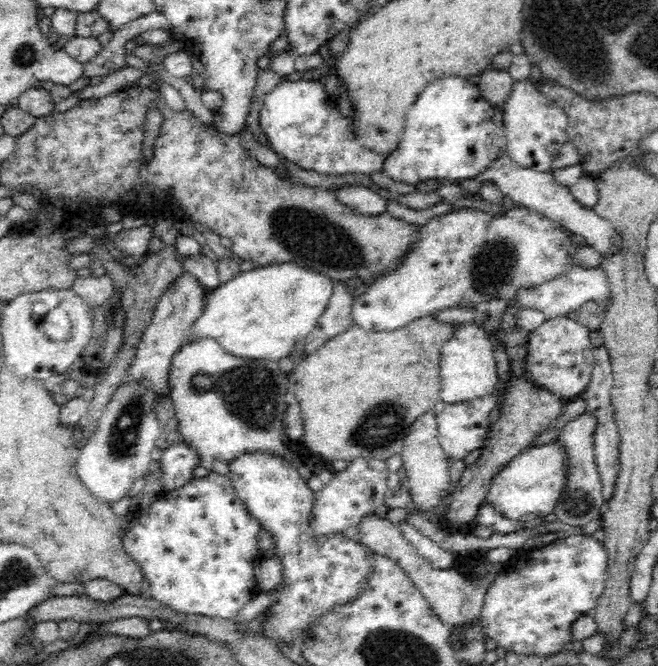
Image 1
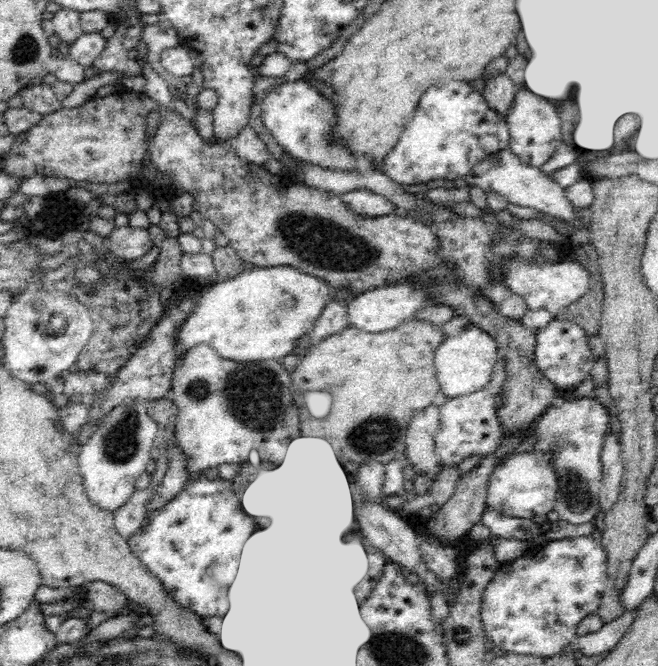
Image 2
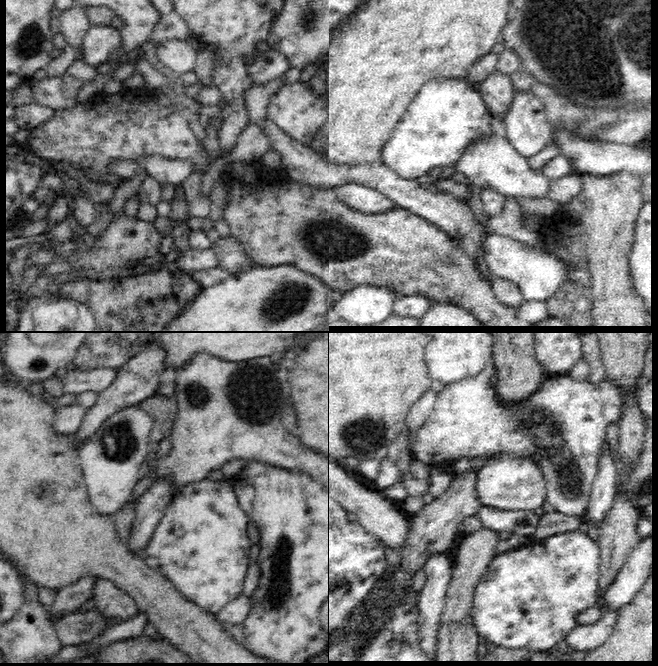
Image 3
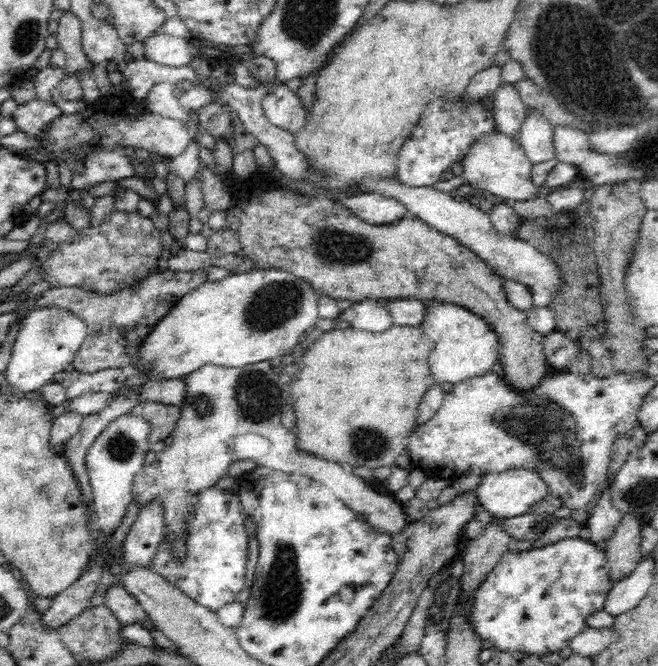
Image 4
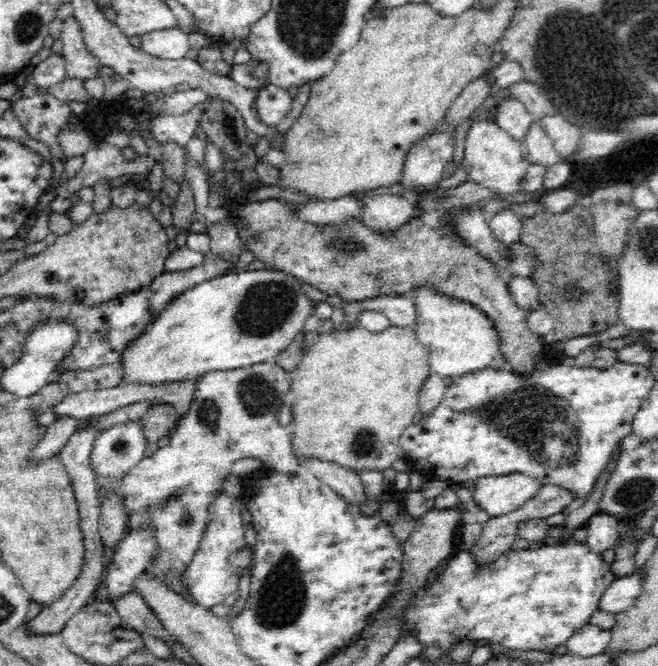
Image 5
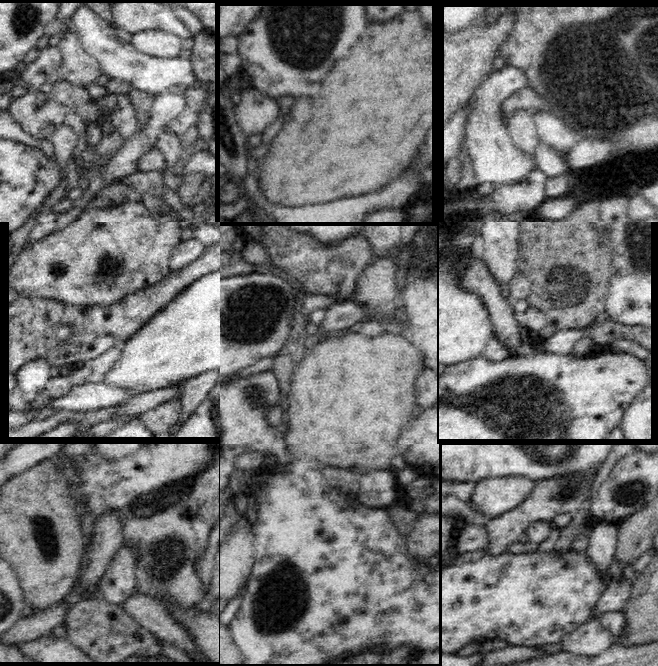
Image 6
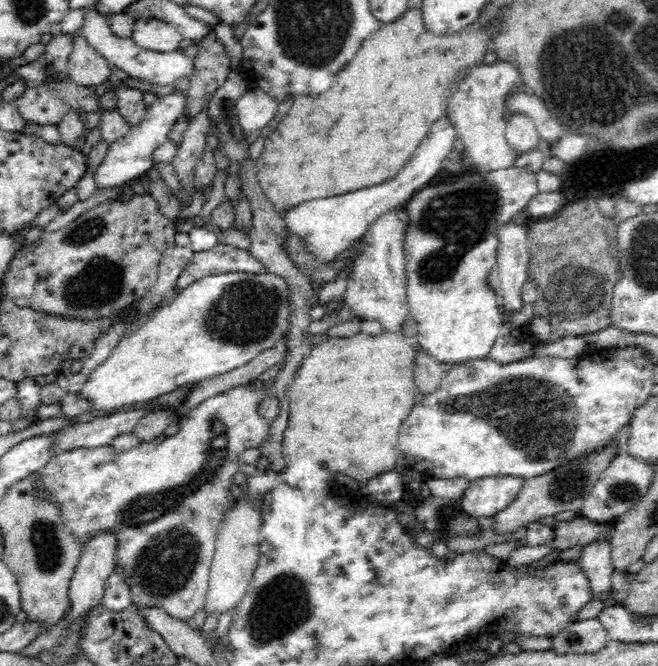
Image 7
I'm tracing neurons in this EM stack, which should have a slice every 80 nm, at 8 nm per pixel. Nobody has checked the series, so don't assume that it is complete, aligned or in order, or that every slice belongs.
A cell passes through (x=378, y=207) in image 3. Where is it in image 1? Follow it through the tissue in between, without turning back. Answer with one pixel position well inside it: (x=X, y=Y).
(x=363, y=200)

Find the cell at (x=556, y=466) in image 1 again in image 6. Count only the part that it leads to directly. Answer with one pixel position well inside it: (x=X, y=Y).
(x=491, y=497)

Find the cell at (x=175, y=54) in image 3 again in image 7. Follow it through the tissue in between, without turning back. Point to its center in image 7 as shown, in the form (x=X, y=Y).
(x=152, y=34)

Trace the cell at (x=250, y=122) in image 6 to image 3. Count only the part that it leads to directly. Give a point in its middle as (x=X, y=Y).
(x=295, y=109)

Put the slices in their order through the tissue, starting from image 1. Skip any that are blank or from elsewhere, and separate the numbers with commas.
1, 2, 3, 4, 5, 6, 7

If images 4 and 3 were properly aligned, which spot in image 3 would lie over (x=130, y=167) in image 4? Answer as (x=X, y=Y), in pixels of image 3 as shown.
(x=135, y=165)

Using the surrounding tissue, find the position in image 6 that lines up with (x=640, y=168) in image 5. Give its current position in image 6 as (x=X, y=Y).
(x=645, y=174)

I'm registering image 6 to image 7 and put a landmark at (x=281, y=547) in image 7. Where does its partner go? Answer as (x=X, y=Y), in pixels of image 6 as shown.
(x=280, y=545)

